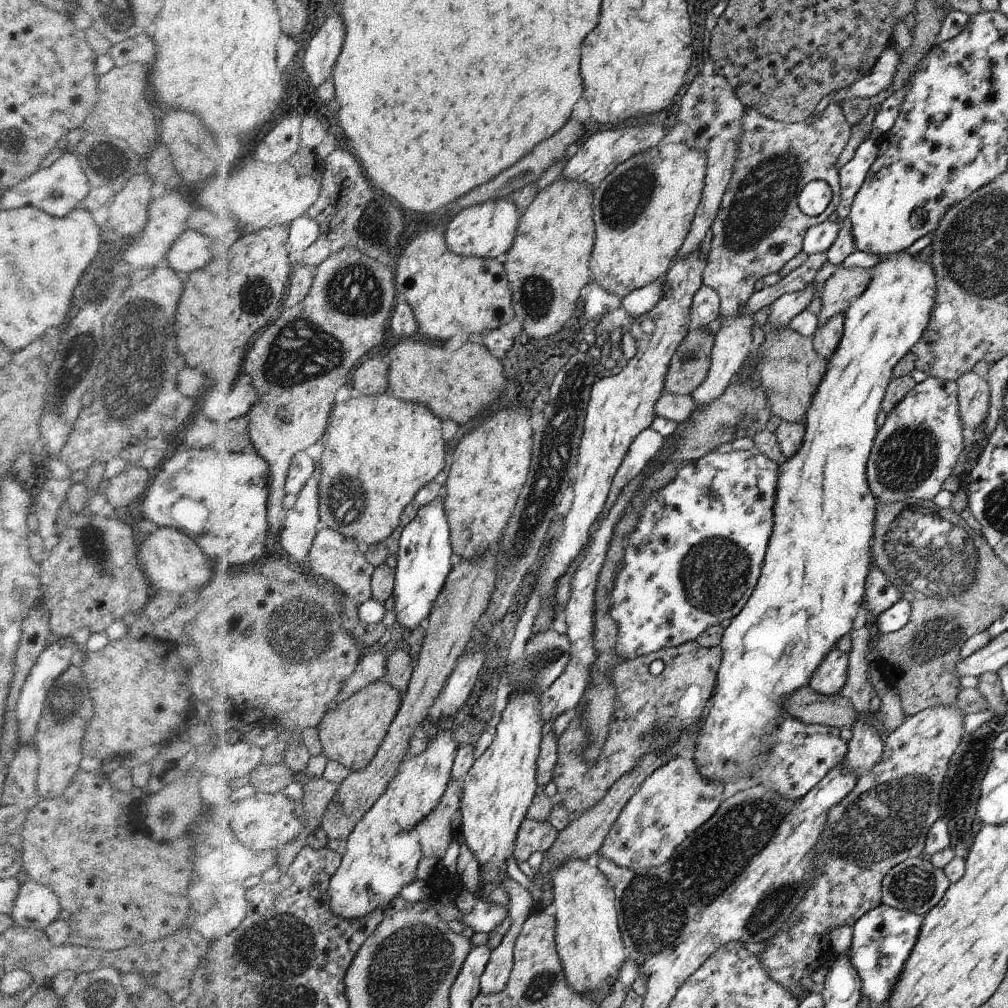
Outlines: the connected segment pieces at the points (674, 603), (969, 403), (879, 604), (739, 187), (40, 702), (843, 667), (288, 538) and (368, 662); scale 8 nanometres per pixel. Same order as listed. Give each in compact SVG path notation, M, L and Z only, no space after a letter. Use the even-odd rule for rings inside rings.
M755 446L747 451L734 450L726 453L717 450L710 451L708 455L704 455L694 463L689 463L682 467L677 476L664 489L657 491L647 501L647 506L641 511L641 518L637 523L637 528L627 539L623 566L609 599L612 608L611 615L619 626L619 640L615 647L618 658L621 660L635 659L640 655L646 656L668 647L677 647L690 641L696 641L698 636L708 627L720 624L726 618L733 619L742 610L759 579L767 542L772 532L773 506L777 491L776 479L780 464L781 462L771 461Z
M970 371L957 380L960 388L961 421L965 432L972 434L985 424L990 410L991 396L983 374Z
M872 556L868 578L865 582L865 599L863 600L863 606L868 614L873 614L876 618L880 613L894 606L900 599L901 592L888 582Z
M840 103L826 106L810 126L804 121L775 121L754 108L745 109L739 155L733 168L733 178L730 179L728 190L721 200L720 214L711 227L712 240L706 272L703 275L704 286L709 286L718 293L721 323L713 344L712 366L709 368L708 378L692 394L698 407L707 406L709 402L719 398L754 349L755 323L746 312L746 306L754 294L754 284L767 274L782 270L788 260L804 249L804 240L809 228L824 223L828 216L837 210L841 200L841 183L840 172L835 166L838 156L842 154L850 138L852 125L846 121L848 117L845 106ZM815 180L825 180L830 185L833 195L828 208L822 214L811 217L800 210L798 195L806 184Z
M60 637L56 642L48 645L36 659L35 665L32 666L23 687L21 688L20 698L17 702L15 715L19 726L19 744L34 743L35 734L38 730L38 723L42 709L45 707L47 692L51 684L75 661L78 655L76 642L72 637Z
M833 648L822 660L821 666L813 672L809 685L826 696L840 693L847 679L848 667L849 653Z
M322 460L321 466L315 470L315 475L309 480L306 488L302 489L302 494L298 497L298 504L288 509L288 516L282 532L280 534L280 544L284 546L284 550L298 562L304 563L308 561L312 546L314 546L316 536L318 536L318 524L321 520L321 482L323 479Z
M376 647L365 653L362 662L358 665L357 671L349 678L347 688L337 696L336 702L330 705L330 710L338 708L340 703L349 701L355 694L362 692L371 684L386 679L389 667L389 660L381 648Z

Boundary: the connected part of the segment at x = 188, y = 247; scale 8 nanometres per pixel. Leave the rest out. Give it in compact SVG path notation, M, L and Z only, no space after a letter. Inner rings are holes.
M186 229L165 254L168 267L184 277L204 268L214 256L212 239L197 230Z

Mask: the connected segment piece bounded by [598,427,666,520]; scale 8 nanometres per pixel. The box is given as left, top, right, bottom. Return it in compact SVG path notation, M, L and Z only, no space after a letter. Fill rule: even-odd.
M651 427L636 435L612 479L603 511L598 520L602 520L609 513L622 489L637 477L636 472L646 469L648 464L657 457L656 454L662 450L665 440L666 438Z

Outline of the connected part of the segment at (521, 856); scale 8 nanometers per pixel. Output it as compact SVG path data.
M526 819L517 835L514 856L518 863L527 861L535 852L546 852L560 834L549 821Z

